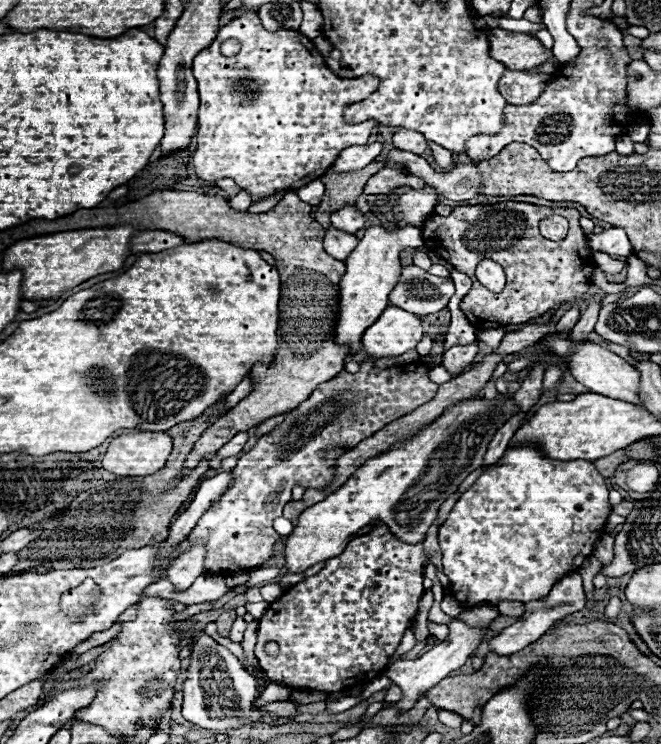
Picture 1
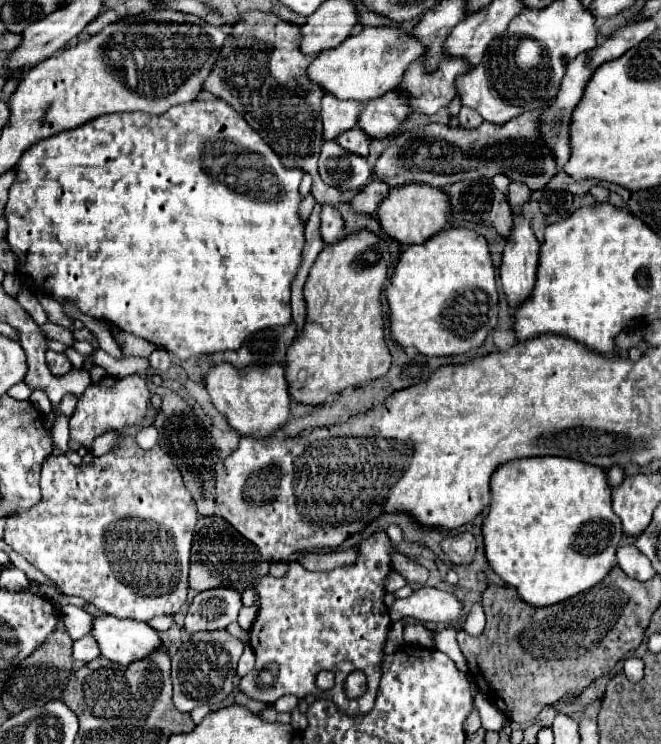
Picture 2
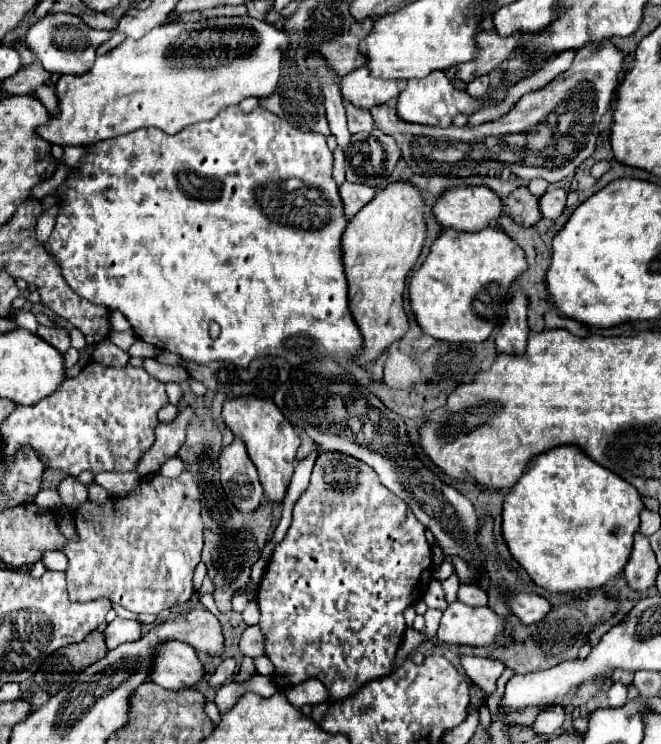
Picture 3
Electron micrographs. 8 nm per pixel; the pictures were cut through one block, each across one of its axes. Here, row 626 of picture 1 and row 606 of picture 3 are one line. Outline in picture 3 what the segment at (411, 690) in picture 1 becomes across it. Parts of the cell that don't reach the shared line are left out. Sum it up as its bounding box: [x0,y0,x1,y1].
[436,600,506,646]

